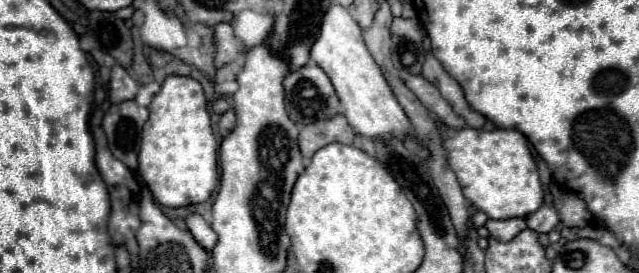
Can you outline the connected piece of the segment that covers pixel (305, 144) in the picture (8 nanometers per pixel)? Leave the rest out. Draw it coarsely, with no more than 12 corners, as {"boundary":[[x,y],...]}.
{"boundary":[[343,115],[309,123],[299,133],[299,149],[309,159],[329,143],[351,145],[355,131]]}

